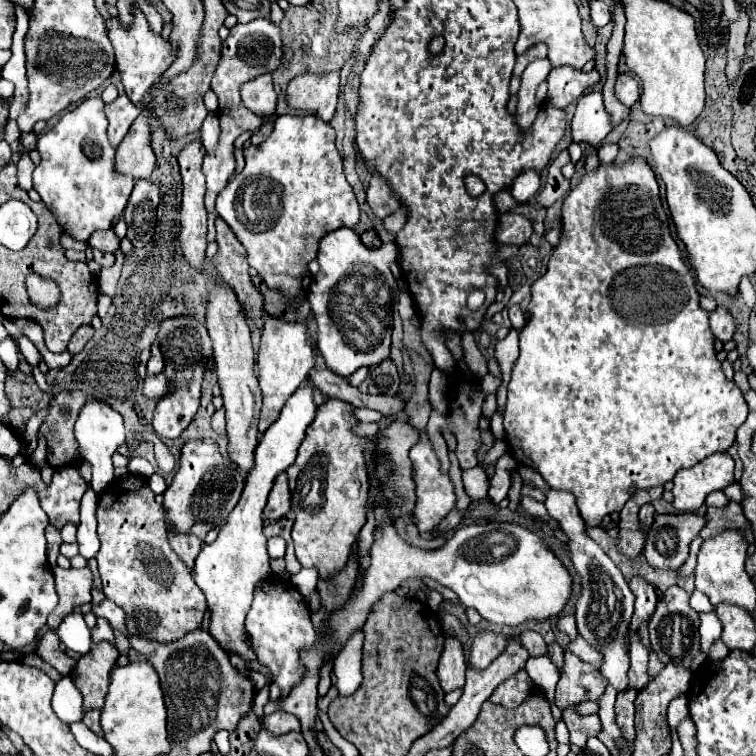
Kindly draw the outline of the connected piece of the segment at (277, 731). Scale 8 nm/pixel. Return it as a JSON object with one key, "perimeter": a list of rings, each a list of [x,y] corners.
{"perimeter":[[[272,713],[268,717],[264,717],[264,729],[276,737],[290,733],[290,731],[300,731],[300,723],[296,723],[294,715],[288,713]]]}

